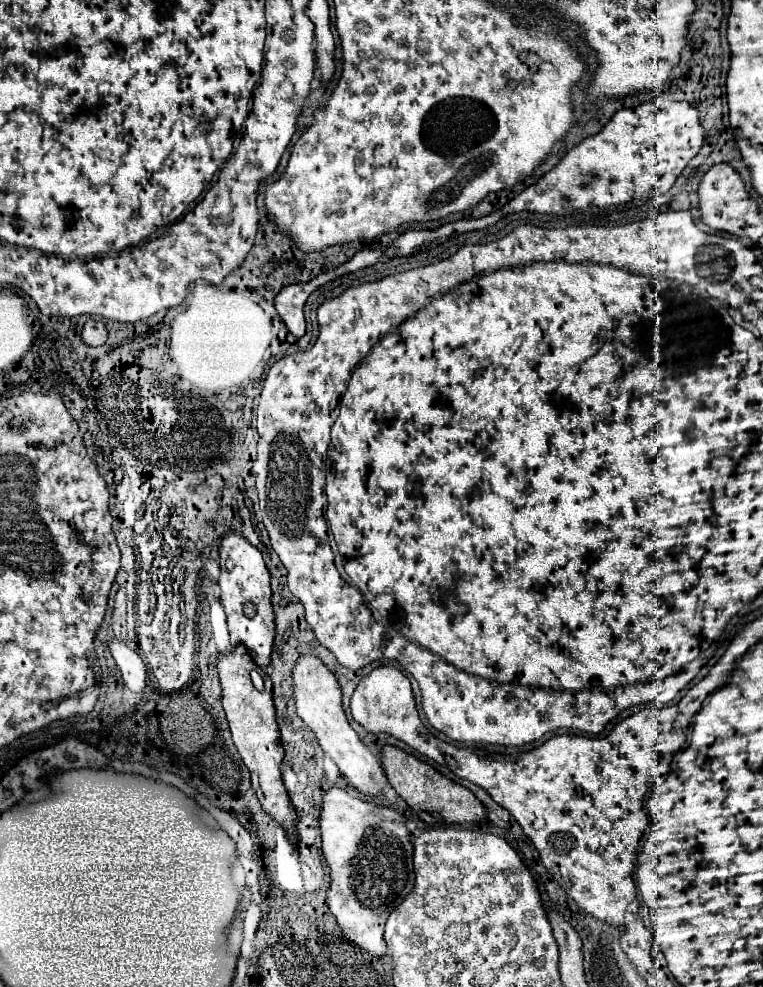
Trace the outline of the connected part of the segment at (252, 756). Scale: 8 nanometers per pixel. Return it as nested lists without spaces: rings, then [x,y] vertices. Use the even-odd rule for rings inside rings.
[[[234,647],[228,653],[220,655],[216,661],[216,667],[218,667],[218,675],[220,675],[220,685],[222,685],[222,705],[226,711],[226,719],[228,719],[230,731],[232,731],[234,745],[236,745],[242,761],[250,769],[252,787],[254,787],[262,807],[274,819],[278,819],[278,823],[284,827],[288,837],[294,839],[296,813],[294,813],[288,791],[280,777],[280,763],[284,759],[284,749],[280,743],[280,731],[276,725],[276,713],[274,713],[274,705],[272,705],[270,677],[266,675],[266,671],[262,667],[258,667],[252,661],[252,657],[248,655],[248,651],[244,651],[244,647]],[[252,669],[256,669],[260,675],[264,675],[264,685],[266,685],[264,691],[258,691],[252,685],[252,681],[250,681]]]

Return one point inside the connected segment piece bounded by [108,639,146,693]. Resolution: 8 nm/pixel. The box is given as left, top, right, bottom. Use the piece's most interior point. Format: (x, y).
(130, 665)

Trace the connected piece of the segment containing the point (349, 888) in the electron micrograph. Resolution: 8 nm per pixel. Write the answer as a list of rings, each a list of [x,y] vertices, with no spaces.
[[[332,787],[322,797],[320,833],[322,853],[330,867],[330,911],[350,941],[372,955],[384,955],[384,923],[388,913],[414,887],[412,841],[404,815],[390,807],[352,797],[342,787]]]

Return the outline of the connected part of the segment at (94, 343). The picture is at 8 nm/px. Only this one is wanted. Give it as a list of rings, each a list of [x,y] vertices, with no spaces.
[[[88,319],[84,329],[82,329],[82,341],[90,347],[98,347],[98,345],[104,345],[108,339],[108,329],[102,321],[96,321],[96,319]]]

